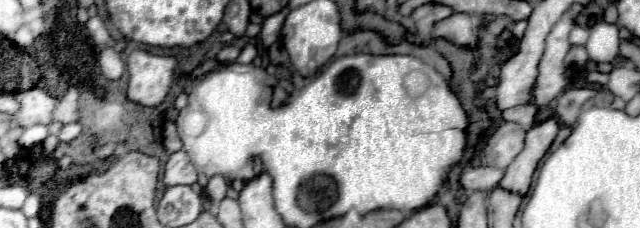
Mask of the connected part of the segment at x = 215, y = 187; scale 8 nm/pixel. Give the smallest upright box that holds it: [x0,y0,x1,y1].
[206,174,228,204]

